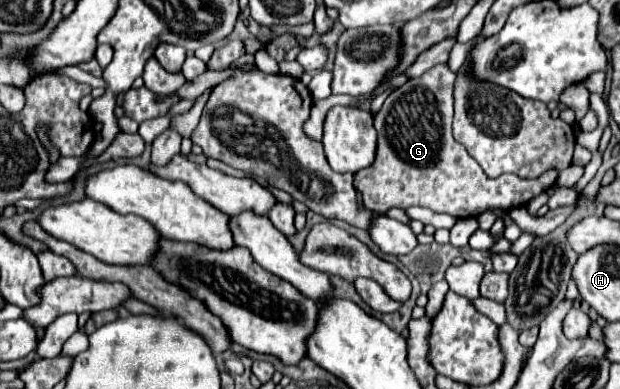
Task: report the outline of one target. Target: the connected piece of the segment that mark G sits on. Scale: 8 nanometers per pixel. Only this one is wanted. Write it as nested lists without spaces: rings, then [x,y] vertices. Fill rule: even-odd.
[[[437,64],[437,66],[433,66],[431,70],[427,70],[423,76],[415,78],[411,84],[403,84],[403,86],[399,86],[395,92],[391,92],[391,94],[387,96],[385,104],[381,106],[379,114],[375,116],[375,130],[377,130],[377,134],[379,134],[375,162],[373,162],[373,166],[367,166],[365,170],[359,170],[359,172],[355,174],[355,186],[357,186],[359,192],[363,194],[363,204],[365,204],[367,210],[373,210],[373,212],[377,212],[377,214],[385,214],[385,210],[389,210],[389,208],[393,208],[393,206],[403,208],[403,210],[405,210],[405,208],[411,208],[411,206],[423,206],[423,208],[429,208],[429,210],[433,210],[433,212],[447,212],[447,214],[451,214],[451,216],[455,216],[455,218],[469,218],[469,216],[475,216],[475,214],[485,212],[487,208],[511,210],[511,208],[517,208],[517,206],[525,206],[533,196],[537,196],[537,194],[545,192],[549,186],[553,186],[553,182],[557,180],[557,172],[555,172],[555,170],[549,170],[549,172],[541,174],[541,176],[535,178],[535,180],[523,180],[523,178],[519,178],[519,176],[515,176],[515,174],[503,174],[503,176],[499,176],[499,178],[487,178],[487,176],[485,176],[485,172],[481,170],[481,166],[479,166],[479,164],[467,154],[467,150],[465,150],[461,144],[457,144],[457,142],[453,140],[453,136],[451,136],[453,84],[455,84],[455,78],[457,78],[457,74],[449,68],[449,64]]]

